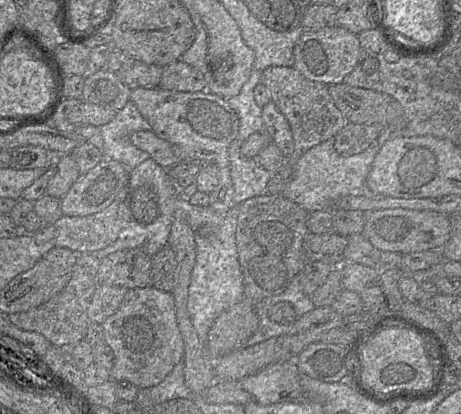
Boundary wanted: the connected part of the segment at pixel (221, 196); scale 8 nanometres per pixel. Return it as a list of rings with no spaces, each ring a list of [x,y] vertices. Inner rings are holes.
[[[135,88],[130,101],[137,107],[155,134],[185,153],[185,160],[214,164],[219,169],[219,183],[210,192],[209,206],[218,213],[227,212],[234,204],[234,187],[230,174],[229,147],[238,139],[239,117],[227,99],[207,90],[179,92],[155,88]]]

